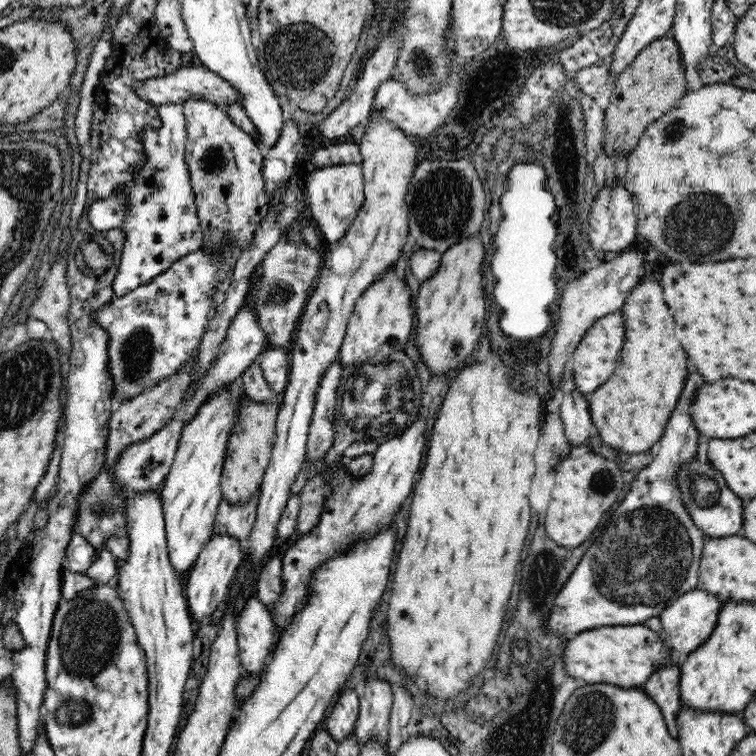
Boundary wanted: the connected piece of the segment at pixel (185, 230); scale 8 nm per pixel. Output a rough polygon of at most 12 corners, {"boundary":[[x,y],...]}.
{"boundary":[[183,104],[157,105],[142,166],[87,212],[125,232],[126,296],[205,240]]}

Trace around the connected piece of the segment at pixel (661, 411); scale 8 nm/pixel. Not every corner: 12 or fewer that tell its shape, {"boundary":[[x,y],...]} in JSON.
{"boundary":[[660,283],[621,308],[616,372],[590,396],[604,444],[651,450],[686,352]]}

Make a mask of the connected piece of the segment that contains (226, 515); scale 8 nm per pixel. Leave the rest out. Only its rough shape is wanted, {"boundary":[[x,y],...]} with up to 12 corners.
{"boundary":[[258,490],[246,504],[225,498],[211,536],[227,534],[244,541],[256,520]]}

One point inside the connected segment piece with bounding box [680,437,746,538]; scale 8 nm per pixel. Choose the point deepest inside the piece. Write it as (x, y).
(715, 509)

